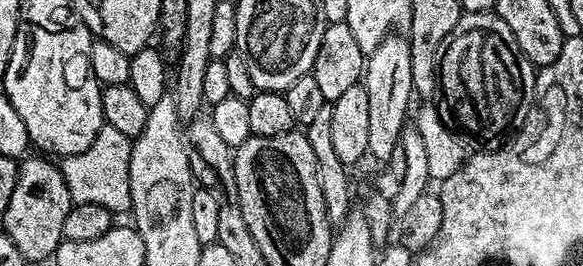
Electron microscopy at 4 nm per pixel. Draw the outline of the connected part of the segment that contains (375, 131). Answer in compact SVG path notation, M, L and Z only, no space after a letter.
M404 36L385 37L383 43L379 43L379 47L375 47L375 51L368 54L363 84L367 91L368 156L387 163L391 159L391 151L395 151L401 144L401 133L407 124L405 116L409 113L409 100L415 96L411 75L411 47Z

